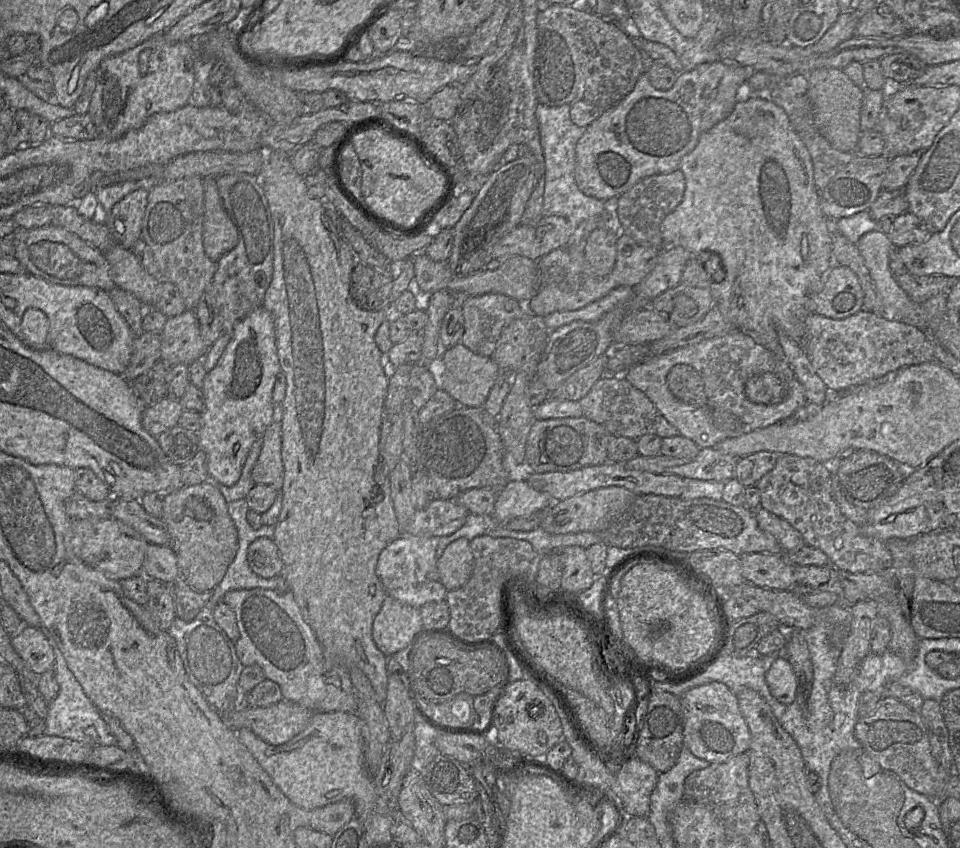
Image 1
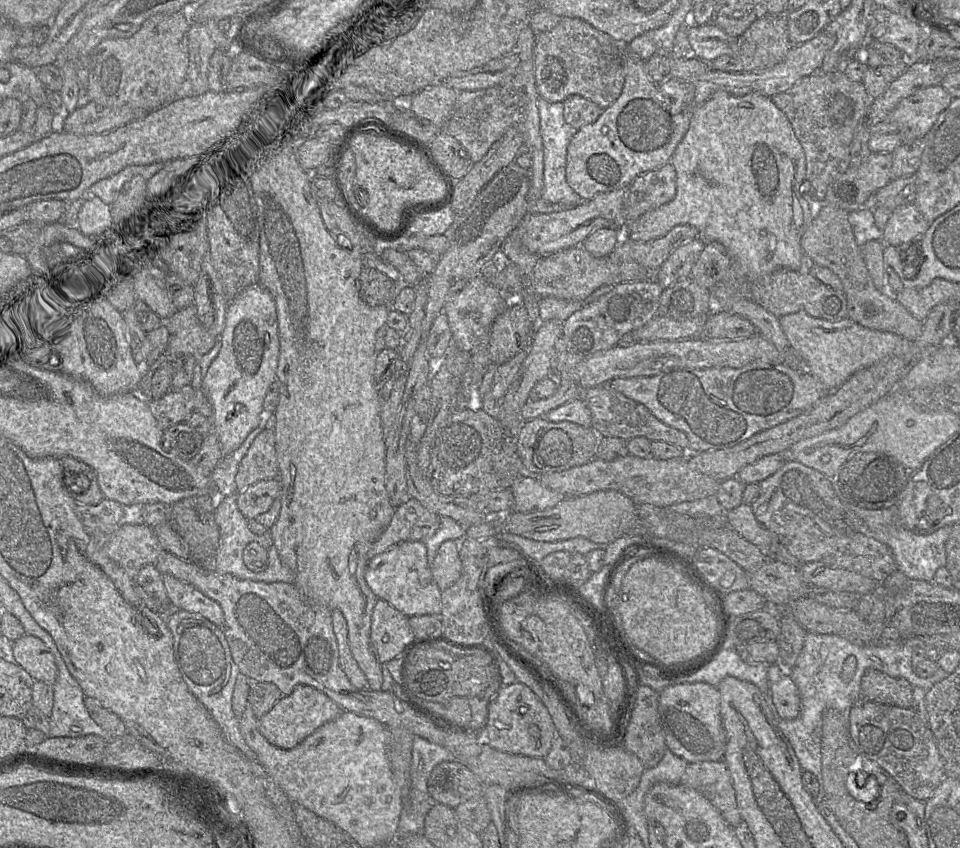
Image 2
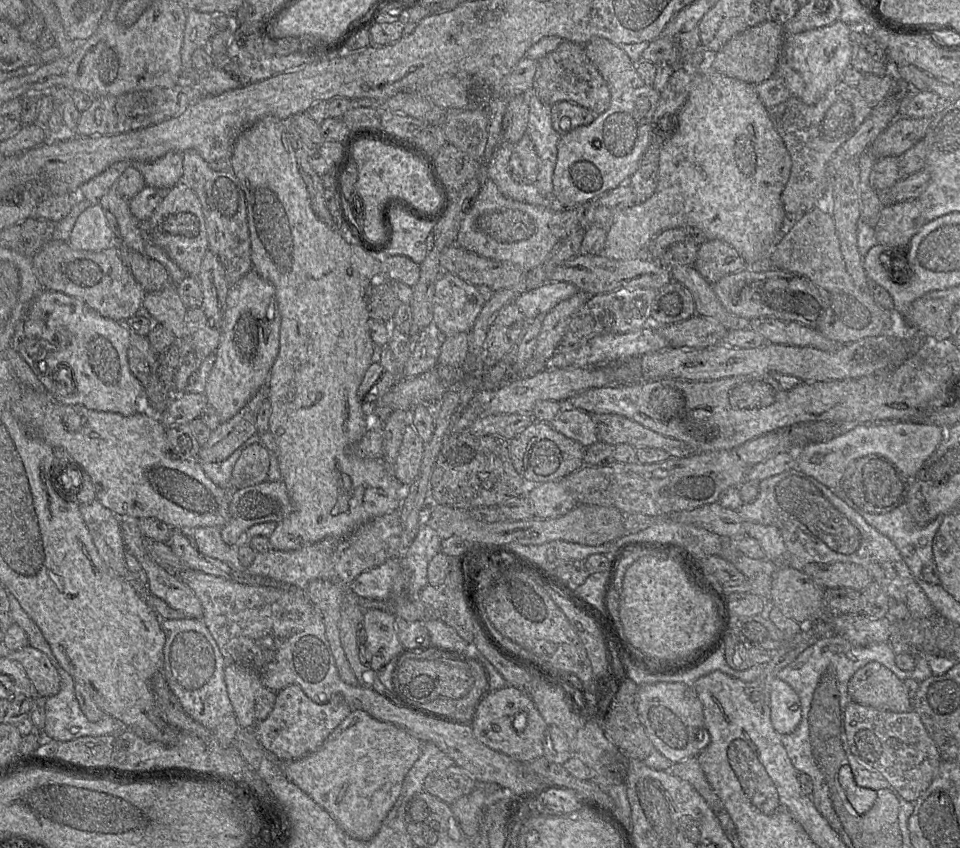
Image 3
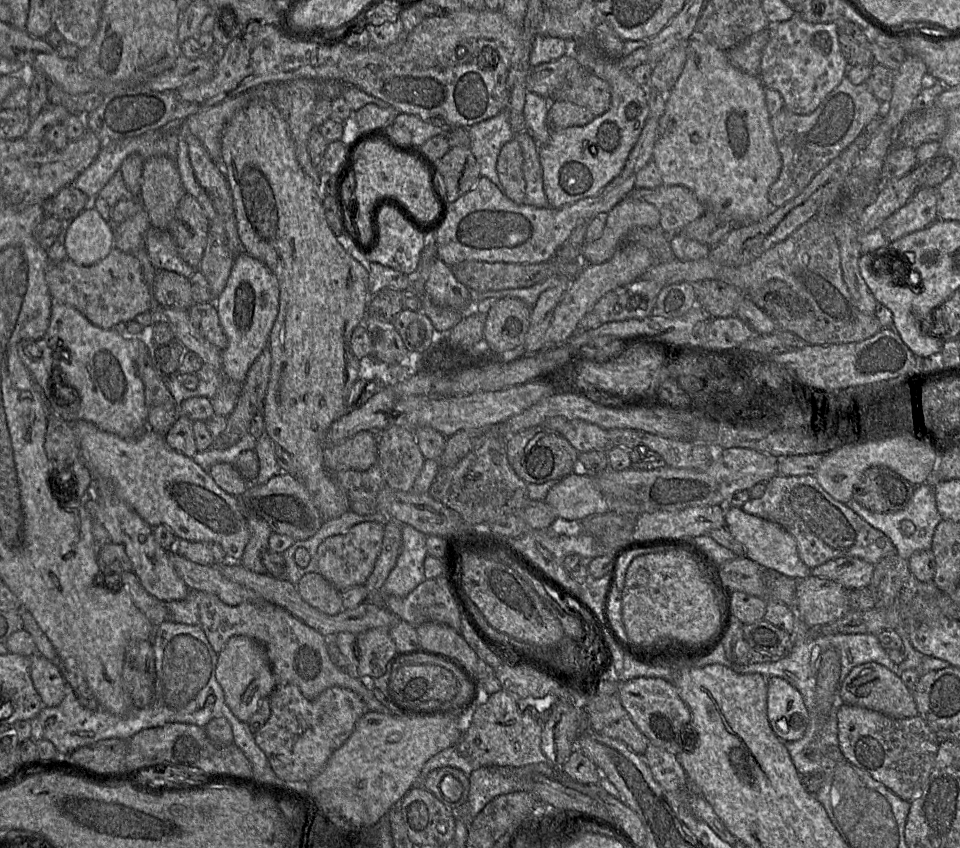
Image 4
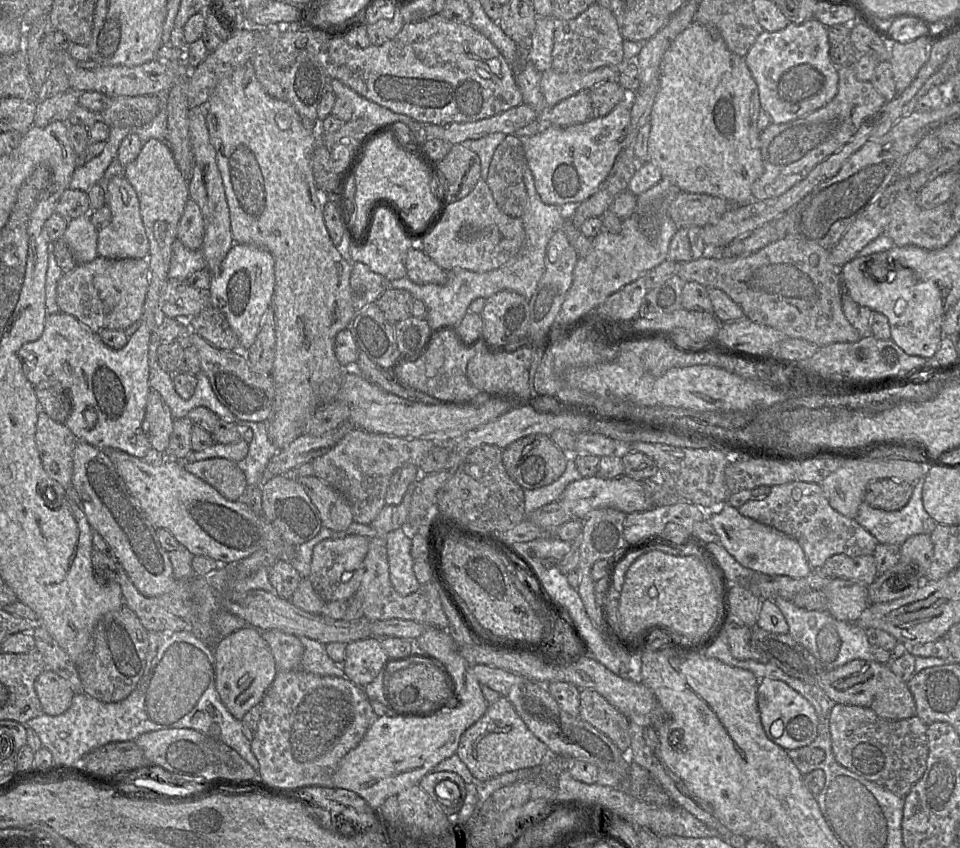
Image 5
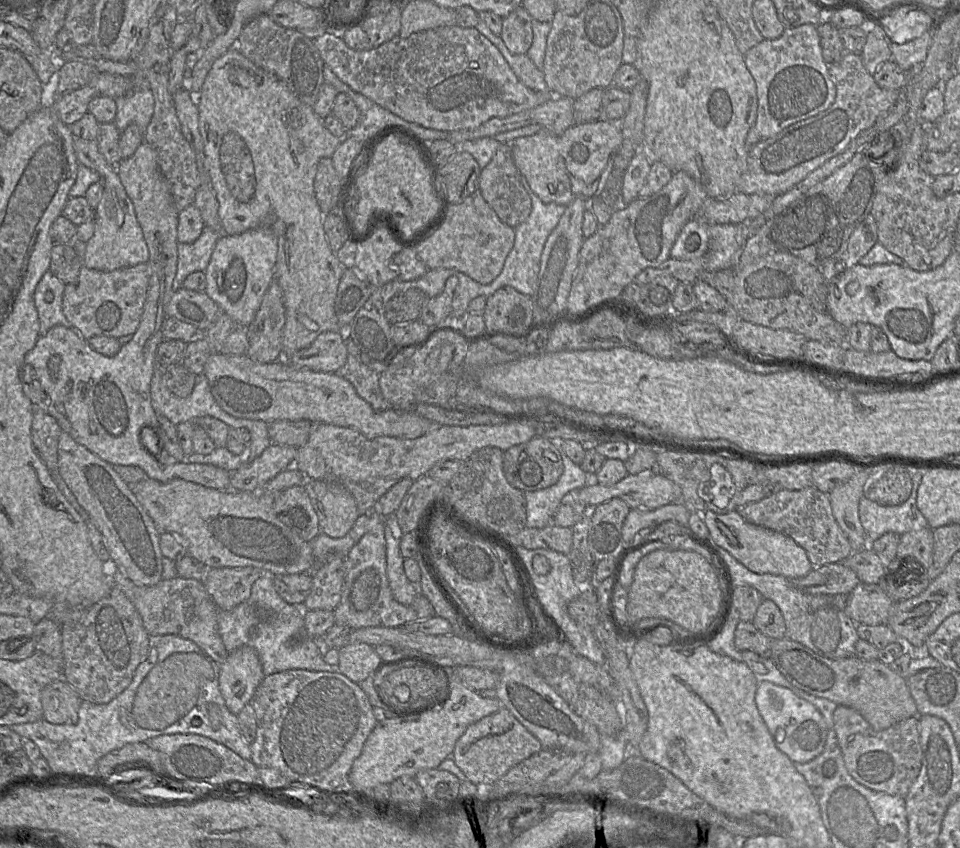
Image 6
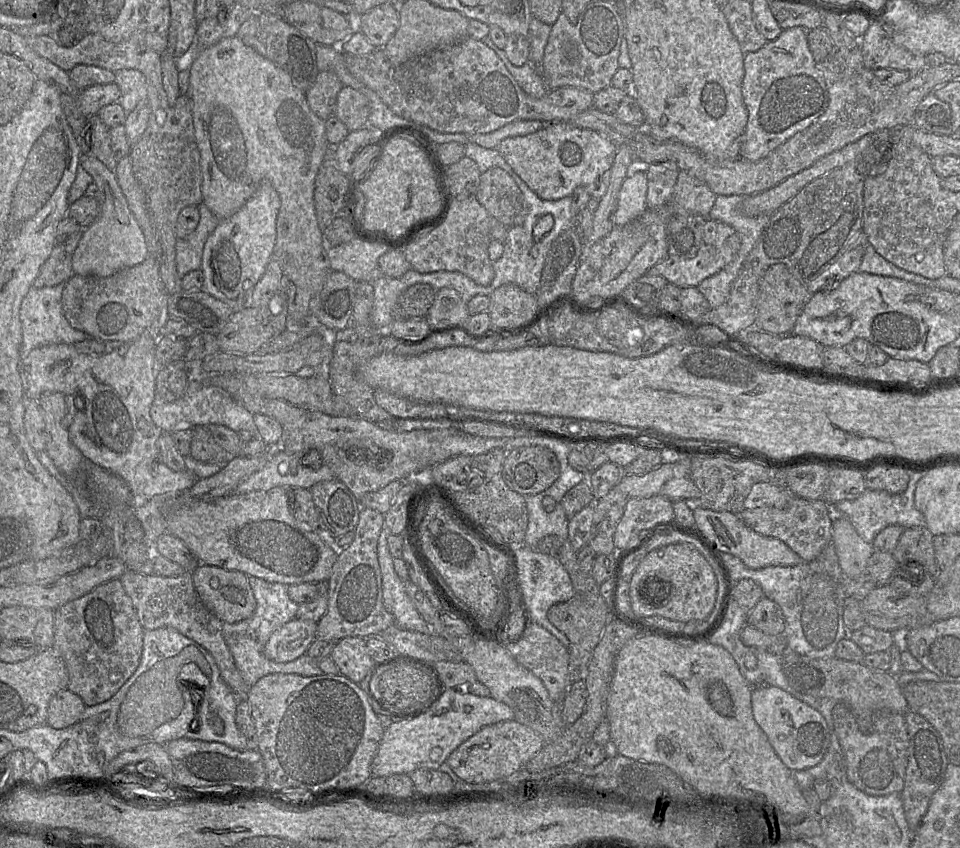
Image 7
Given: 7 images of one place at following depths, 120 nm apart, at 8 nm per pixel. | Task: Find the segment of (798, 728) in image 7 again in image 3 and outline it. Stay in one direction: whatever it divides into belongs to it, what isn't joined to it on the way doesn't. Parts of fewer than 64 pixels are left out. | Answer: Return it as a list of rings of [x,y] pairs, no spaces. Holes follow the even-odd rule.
[[[776,677],[771,683],[771,723],[778,734],[792,733],[798,726],[802,711],[797,693]]]

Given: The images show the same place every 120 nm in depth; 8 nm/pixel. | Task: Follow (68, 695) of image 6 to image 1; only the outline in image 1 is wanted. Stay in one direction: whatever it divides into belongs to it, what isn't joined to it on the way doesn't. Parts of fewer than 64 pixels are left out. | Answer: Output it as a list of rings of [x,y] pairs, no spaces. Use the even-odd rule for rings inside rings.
[[[25,624],[17,635],[11,635],[11,644],[29,668],[37,674],[54,669],[53,649],[39,627]]]

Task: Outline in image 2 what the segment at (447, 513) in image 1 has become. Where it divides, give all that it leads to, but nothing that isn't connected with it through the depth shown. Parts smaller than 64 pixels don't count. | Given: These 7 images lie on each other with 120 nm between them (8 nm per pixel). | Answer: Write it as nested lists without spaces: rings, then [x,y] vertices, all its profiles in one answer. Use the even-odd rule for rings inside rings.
[[[408,499],[395,508],[391,522],[368,550],[368,559],[401,542],[424,541],[436,532],[440,522],[441,516],[427,510],[416,499]]]

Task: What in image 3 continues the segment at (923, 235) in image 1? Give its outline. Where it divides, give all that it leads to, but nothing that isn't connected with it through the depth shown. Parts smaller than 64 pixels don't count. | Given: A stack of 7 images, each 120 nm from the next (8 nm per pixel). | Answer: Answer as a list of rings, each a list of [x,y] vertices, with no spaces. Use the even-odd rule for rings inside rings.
[[[919,198],[886,205],[882,209],[875,226],[878,244],[883,244],[888,247],[906,247],[909,245],[912,237],[927,222],[928,221],[926,221],[921,213],[921,204]]]

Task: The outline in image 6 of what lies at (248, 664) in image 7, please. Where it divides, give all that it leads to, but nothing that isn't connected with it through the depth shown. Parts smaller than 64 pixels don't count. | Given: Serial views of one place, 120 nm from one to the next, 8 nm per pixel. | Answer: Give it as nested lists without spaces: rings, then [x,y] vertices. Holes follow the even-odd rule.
[[[264,572],[253,583],[251,595],[245,602],[237,605],[231,610],[221,610],[218,613],[218,632],[228,652],[234,651],[242,646],[253,648],[260,659],[263,674],[265,676],[279,673],[290,669],[303,669],[313,672],[338,672],[338,666],[327,664],[323,660],[324,648],[317,639],[303,635],[304,615],[308,609],[303,603],[289,604],[284,601],[276,592],[270,572]],[[251,627],[256,627],[256,632],[250,633]]]

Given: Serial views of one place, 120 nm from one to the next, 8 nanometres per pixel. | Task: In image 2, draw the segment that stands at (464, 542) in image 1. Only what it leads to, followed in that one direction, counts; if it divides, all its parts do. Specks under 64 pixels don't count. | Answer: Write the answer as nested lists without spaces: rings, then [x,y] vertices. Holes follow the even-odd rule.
[[[448,540],[442,543],[430,568],[432,577],[441,591],[454,585],[462,573],[459,541]]]

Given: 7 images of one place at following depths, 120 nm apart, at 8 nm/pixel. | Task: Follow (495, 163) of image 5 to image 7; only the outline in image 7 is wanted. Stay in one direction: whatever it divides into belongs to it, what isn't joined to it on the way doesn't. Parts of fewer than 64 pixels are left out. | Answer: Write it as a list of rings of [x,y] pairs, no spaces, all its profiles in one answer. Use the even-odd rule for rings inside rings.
[[[499,167],[481,174],[476,197],[488,213],[507,228],[521,225],[528,214],[522,191],[515,180]]]

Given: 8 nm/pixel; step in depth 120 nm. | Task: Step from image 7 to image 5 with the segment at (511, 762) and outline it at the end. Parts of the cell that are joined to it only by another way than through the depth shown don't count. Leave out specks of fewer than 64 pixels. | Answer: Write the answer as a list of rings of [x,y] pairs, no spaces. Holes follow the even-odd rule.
[[[501,695],[496,702],[488,704],[482,717],[463,733],[455,754],[476,781],[487,781],[506,772],[536,767],[550,756],[548,747],[528,729],[511,702]]]

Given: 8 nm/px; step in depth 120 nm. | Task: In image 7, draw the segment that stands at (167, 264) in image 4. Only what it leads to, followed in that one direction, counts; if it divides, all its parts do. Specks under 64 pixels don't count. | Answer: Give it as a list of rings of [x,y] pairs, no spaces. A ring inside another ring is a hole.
[[[204,204],[198,205],[200,221],[189,235],[176,242],[176,267],[182,278],[193,270],[201,269],[204,245],[219,224],[219,218]]]

